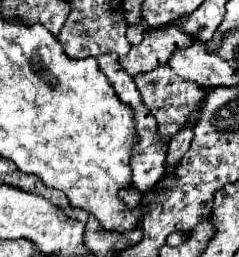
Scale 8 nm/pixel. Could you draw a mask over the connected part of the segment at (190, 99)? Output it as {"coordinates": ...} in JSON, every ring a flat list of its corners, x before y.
{"coordinates":[[158,66,156,70,138,74,134,78,134,82,140,90,144,106,152,112,152,116,158,122,158,134,160,134,160,140,164,144,168,144,190,122,192,110,196,110,196,106,206,96,206,90,202,86,196,86,196,82,188,82,188,80,180,78,178,74,172,74,170,66]]}

